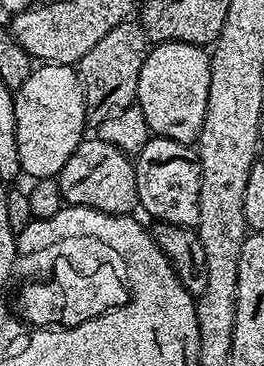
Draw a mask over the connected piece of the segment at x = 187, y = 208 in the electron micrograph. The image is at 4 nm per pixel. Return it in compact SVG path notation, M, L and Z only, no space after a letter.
M151 137L147 145L135 156L135 185L137 186L137 202L140 210L145 210L153 221L170 223L180 227L196 228L199 221L199 189L201 188L201 160L198 152L188 143L180 143L174 139Z

